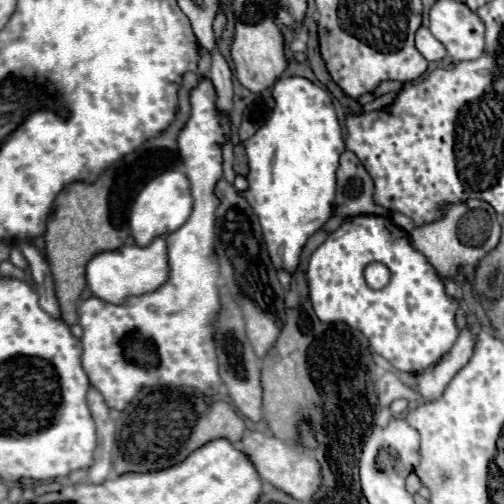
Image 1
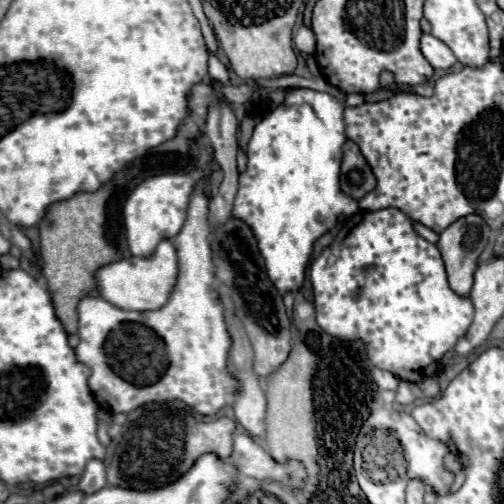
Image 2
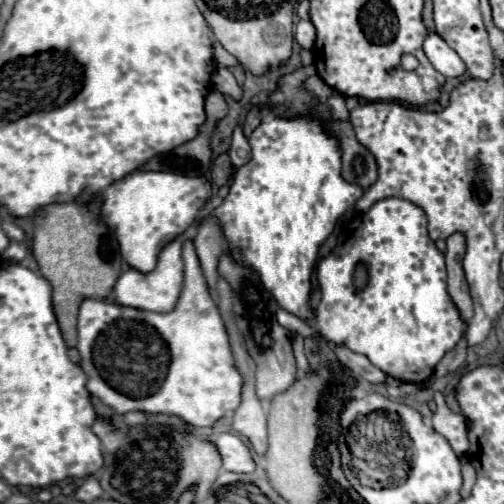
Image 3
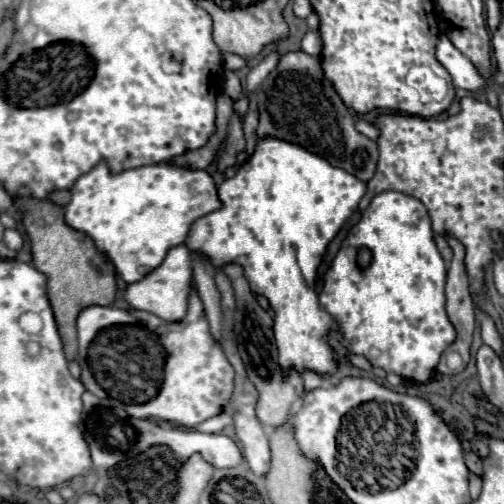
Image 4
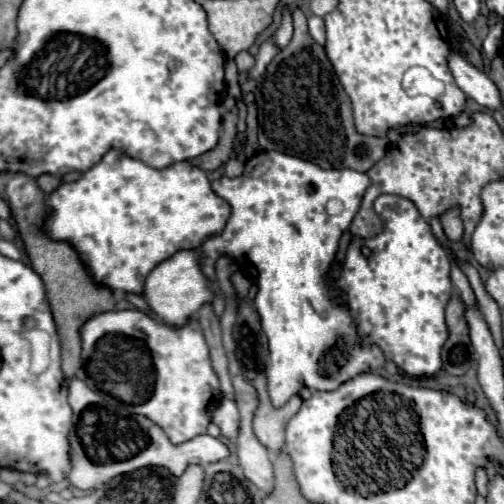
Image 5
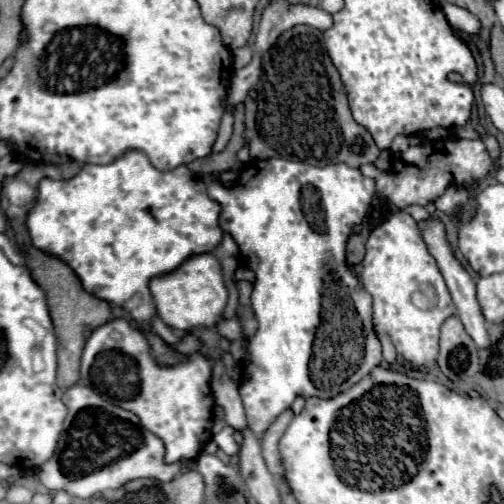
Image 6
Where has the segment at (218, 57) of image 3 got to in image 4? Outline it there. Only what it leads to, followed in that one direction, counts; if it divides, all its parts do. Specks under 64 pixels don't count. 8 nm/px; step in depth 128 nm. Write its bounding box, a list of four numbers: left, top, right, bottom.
[222,54,248,70]

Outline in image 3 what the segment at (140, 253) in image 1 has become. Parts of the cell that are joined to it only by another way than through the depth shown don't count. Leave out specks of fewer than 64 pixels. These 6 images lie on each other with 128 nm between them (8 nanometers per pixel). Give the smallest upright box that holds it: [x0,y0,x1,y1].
[114,223,198,312]

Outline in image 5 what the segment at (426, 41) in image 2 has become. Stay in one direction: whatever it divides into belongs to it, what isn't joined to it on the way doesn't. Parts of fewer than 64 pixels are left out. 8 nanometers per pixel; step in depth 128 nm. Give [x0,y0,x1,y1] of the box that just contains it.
[450,52,502,112]

